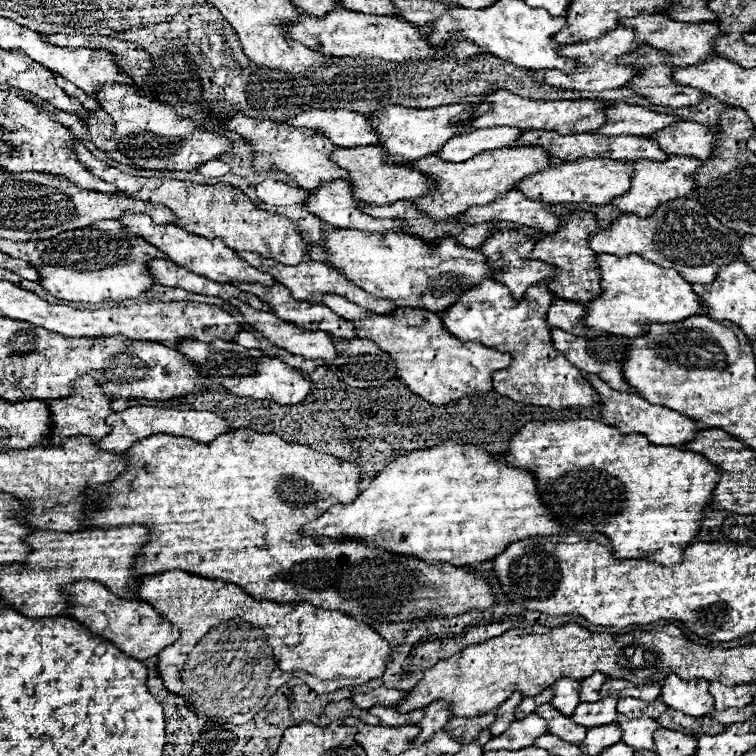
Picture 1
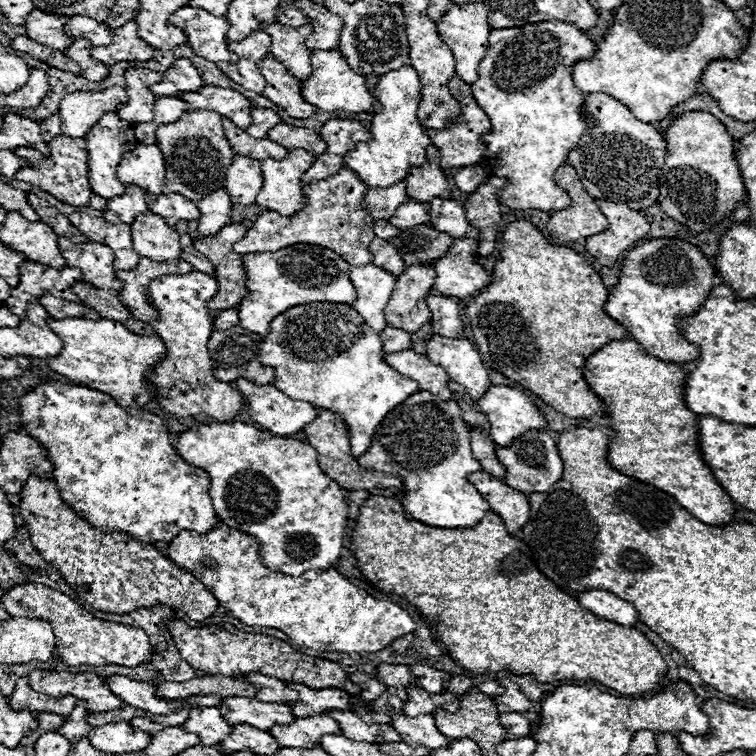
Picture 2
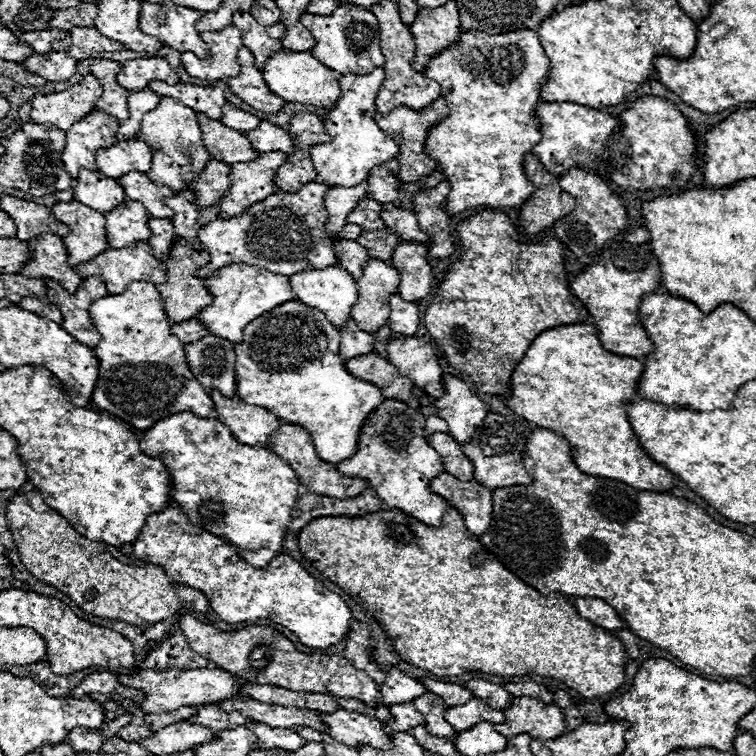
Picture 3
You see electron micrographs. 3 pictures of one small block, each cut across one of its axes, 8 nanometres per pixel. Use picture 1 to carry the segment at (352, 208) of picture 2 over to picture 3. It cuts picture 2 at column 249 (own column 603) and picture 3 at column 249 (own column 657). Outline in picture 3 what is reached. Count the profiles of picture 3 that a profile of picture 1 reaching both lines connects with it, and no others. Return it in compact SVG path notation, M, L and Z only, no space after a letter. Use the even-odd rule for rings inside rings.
M308 182L296 194L276 192L266 200L252 204L244 214L228 220L218 218L206 224L198 234L204 250L210 252L210 262L196 272L200 278L212 276L218 268L228 264L252 264L266 268L274 274L292 276L306 268L336 266L338 256L334 252L334 238L326 234L328 210L324 196L332 186L326 182Z

